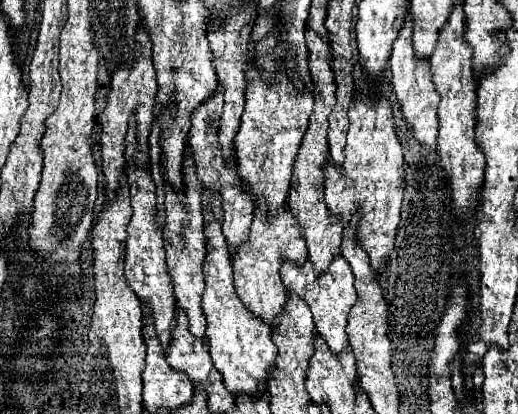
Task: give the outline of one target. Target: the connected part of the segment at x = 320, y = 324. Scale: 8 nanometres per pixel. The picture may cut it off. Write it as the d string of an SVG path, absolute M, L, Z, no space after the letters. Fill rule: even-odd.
M337 254L333 258L333 264L329 264L329 268L325 272L315 272L313 264L309 264L309 258L307 258L307 264L303 264L303 266L297 266L297 264L285 260L285 264L281 264L281 280L287 290L293 290L295 294L299 294L311 308L317 334L329 344L329 348L335 354L341 352L345 348L345 344L349 344L347 334L345 334L347 314L357 300L357 292L353 288L353 272L351 272L349 262L341 254Z

